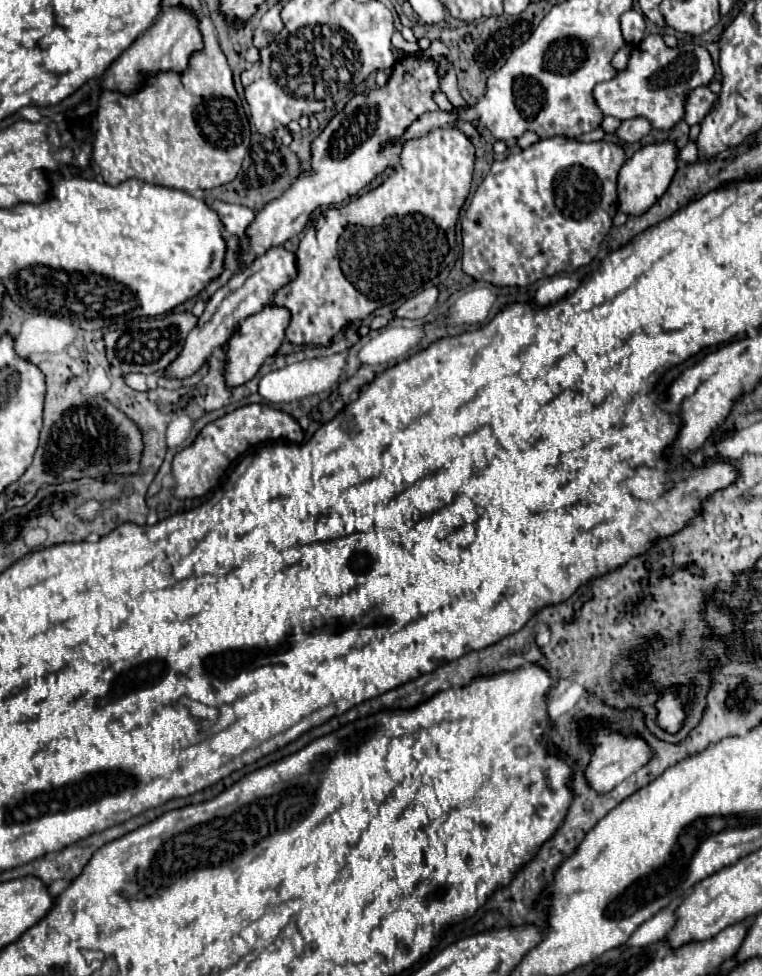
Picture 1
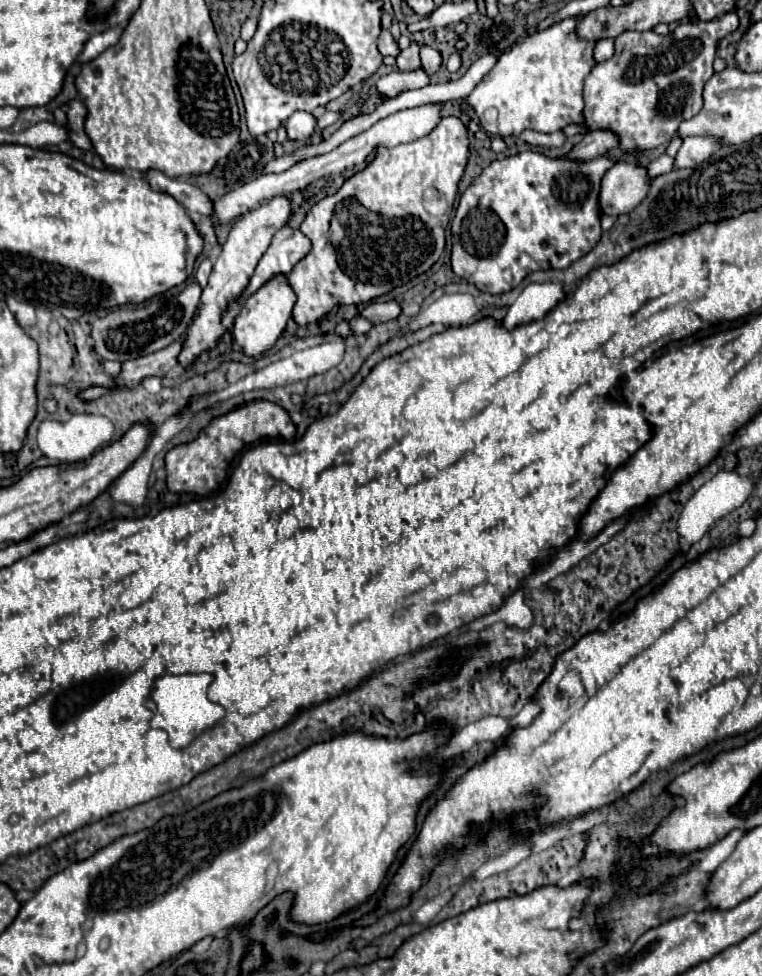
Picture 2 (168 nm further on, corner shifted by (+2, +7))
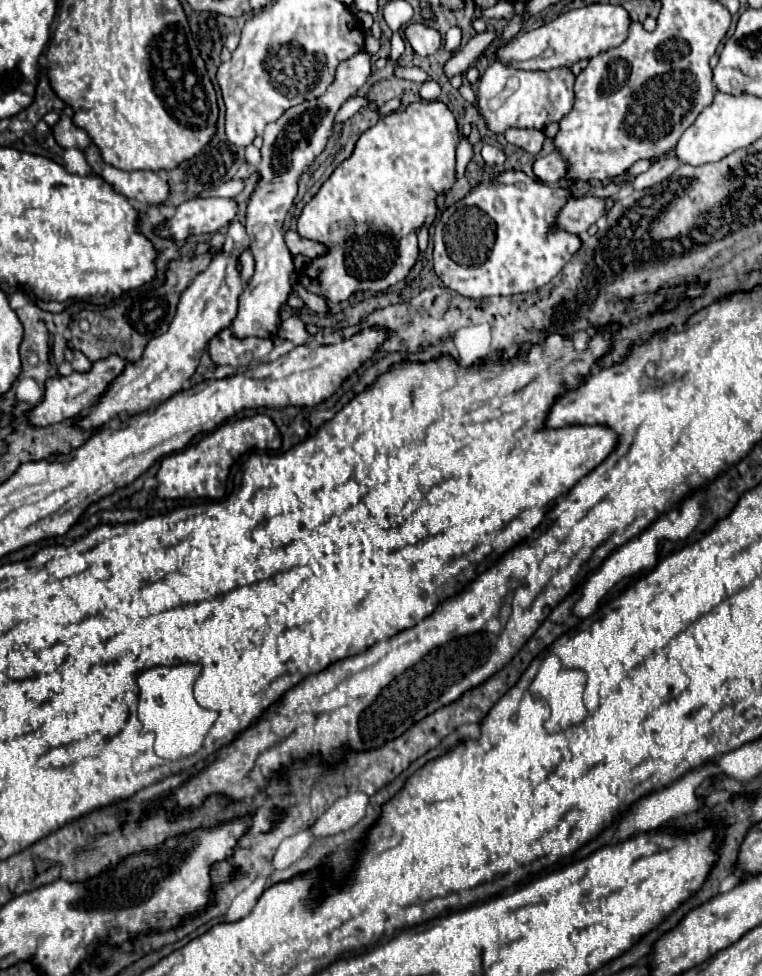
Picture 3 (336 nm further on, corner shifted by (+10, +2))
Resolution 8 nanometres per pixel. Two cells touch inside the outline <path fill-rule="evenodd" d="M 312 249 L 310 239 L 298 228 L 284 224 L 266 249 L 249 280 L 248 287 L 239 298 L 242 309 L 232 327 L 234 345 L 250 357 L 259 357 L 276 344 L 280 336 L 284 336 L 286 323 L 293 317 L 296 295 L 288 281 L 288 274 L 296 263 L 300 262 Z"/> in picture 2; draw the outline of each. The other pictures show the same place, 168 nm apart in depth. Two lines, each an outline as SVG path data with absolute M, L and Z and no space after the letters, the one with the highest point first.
M288 223L284 224L274 234L268 249L260 258L239 302L243 302L243 298L258 291L264 283L275 278L277 274L290 274L296 263L308 255L311 249L310 239L300 229L293 228Z
M277 274L269 279L252 295L243 298L240 312L236 315L231 334L234 345L250 357L259 357L266 350L276 344L280 336L284 336L286 323L293 317L296 295L288 281L288 274Z

